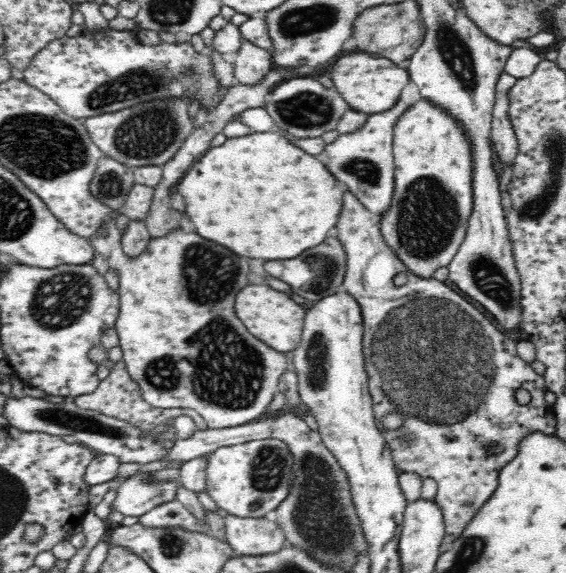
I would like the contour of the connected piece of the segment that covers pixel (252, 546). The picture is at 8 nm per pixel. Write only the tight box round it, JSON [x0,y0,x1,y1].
[225,518,287,555]

